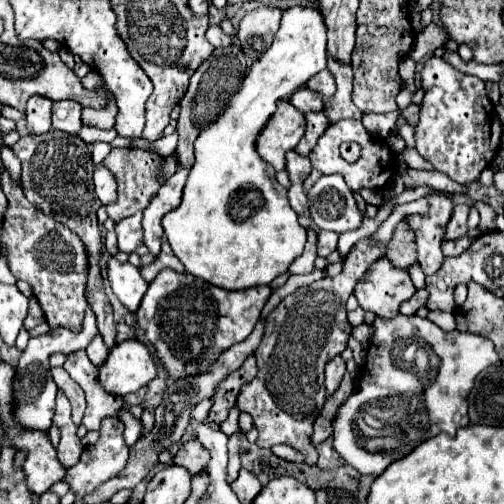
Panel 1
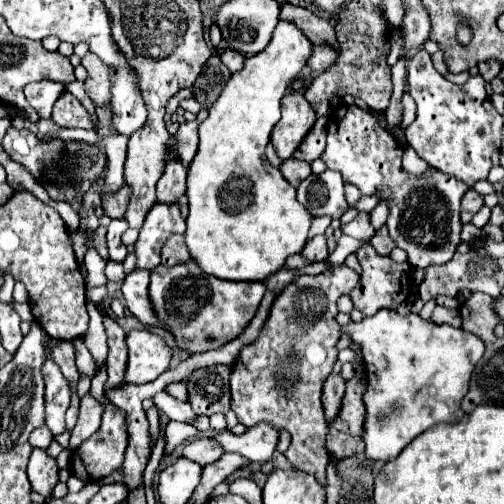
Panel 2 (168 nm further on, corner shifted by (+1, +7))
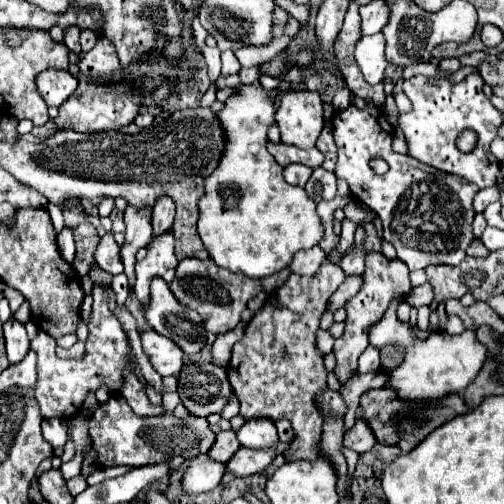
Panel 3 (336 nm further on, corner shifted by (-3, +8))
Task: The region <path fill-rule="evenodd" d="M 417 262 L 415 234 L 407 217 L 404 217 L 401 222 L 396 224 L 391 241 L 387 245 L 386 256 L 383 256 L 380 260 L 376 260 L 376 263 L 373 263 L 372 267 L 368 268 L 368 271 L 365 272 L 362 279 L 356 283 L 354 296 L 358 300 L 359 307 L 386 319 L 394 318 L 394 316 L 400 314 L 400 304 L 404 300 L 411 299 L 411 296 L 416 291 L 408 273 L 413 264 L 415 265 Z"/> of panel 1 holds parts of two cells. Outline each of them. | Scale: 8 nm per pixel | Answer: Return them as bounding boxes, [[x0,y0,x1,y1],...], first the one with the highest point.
[[386,217,417,273],[355,256,416,318]]

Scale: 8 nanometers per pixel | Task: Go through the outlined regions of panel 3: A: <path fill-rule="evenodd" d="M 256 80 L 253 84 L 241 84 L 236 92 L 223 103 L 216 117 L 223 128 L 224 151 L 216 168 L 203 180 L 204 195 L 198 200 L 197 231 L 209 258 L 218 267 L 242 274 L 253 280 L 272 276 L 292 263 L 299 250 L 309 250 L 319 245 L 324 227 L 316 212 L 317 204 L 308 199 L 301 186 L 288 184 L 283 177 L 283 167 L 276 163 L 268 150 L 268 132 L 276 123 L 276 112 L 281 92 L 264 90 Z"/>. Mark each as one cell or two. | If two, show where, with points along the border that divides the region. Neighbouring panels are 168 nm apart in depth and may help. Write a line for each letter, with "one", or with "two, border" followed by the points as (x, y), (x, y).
A: one

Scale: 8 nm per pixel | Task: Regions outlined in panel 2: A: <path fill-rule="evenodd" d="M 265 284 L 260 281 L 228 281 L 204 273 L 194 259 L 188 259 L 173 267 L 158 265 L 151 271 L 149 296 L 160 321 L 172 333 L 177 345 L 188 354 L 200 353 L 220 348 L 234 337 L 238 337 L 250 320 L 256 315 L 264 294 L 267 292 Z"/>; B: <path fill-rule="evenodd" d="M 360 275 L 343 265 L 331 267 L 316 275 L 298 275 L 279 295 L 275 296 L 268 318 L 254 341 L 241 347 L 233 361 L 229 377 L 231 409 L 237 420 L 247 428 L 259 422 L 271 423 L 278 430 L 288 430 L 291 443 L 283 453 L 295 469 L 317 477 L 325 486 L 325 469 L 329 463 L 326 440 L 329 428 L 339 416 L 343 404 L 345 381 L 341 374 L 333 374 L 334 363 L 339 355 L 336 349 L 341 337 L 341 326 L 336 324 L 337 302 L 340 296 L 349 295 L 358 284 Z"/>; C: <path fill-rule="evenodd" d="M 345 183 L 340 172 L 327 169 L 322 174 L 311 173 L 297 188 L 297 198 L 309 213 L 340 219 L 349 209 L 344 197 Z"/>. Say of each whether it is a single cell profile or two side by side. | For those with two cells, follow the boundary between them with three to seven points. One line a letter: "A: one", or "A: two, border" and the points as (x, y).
A: one
B: two, border (332, 374), (323, 382), (320, 395), (324, 421), (330, 426)
C: one

